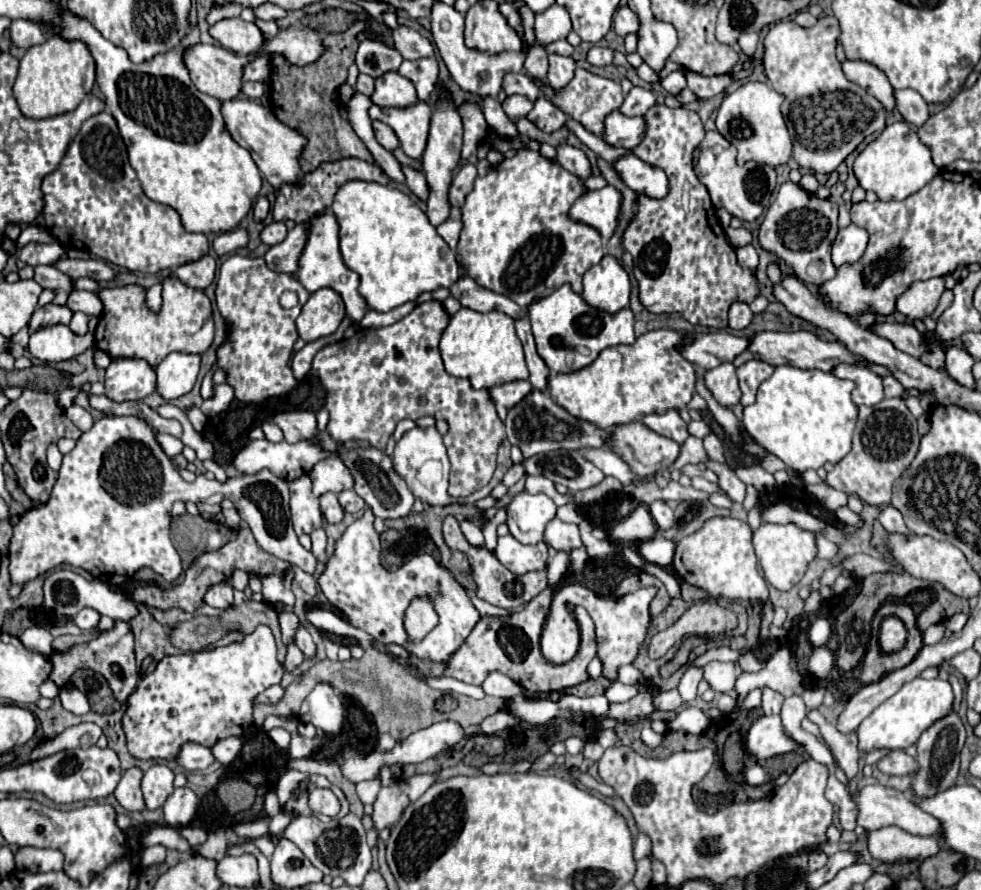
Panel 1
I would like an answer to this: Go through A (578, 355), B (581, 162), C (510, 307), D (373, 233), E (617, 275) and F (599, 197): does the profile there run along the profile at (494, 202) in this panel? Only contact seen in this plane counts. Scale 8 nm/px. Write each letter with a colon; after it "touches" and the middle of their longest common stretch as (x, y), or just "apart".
A: touches (553, 291)
B: touches (568, 170)
C: touches (496, 292)
D: touches (456, 258)
E: touches (587, 271)
F: touches (582, 222)

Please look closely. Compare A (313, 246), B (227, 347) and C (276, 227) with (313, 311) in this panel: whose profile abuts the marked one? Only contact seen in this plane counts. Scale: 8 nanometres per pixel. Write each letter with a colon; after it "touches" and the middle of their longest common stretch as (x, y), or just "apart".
A: touches (335, 292)
B: touches (299, 314)
C: apart

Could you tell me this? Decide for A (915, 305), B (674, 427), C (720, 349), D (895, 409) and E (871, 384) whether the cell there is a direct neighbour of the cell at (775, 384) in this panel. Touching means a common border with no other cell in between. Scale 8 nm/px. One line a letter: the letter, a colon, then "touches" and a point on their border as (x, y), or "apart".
A: apart
B: apart
C: apart
D: touches (852, 438)
E: touches (852, 383)

